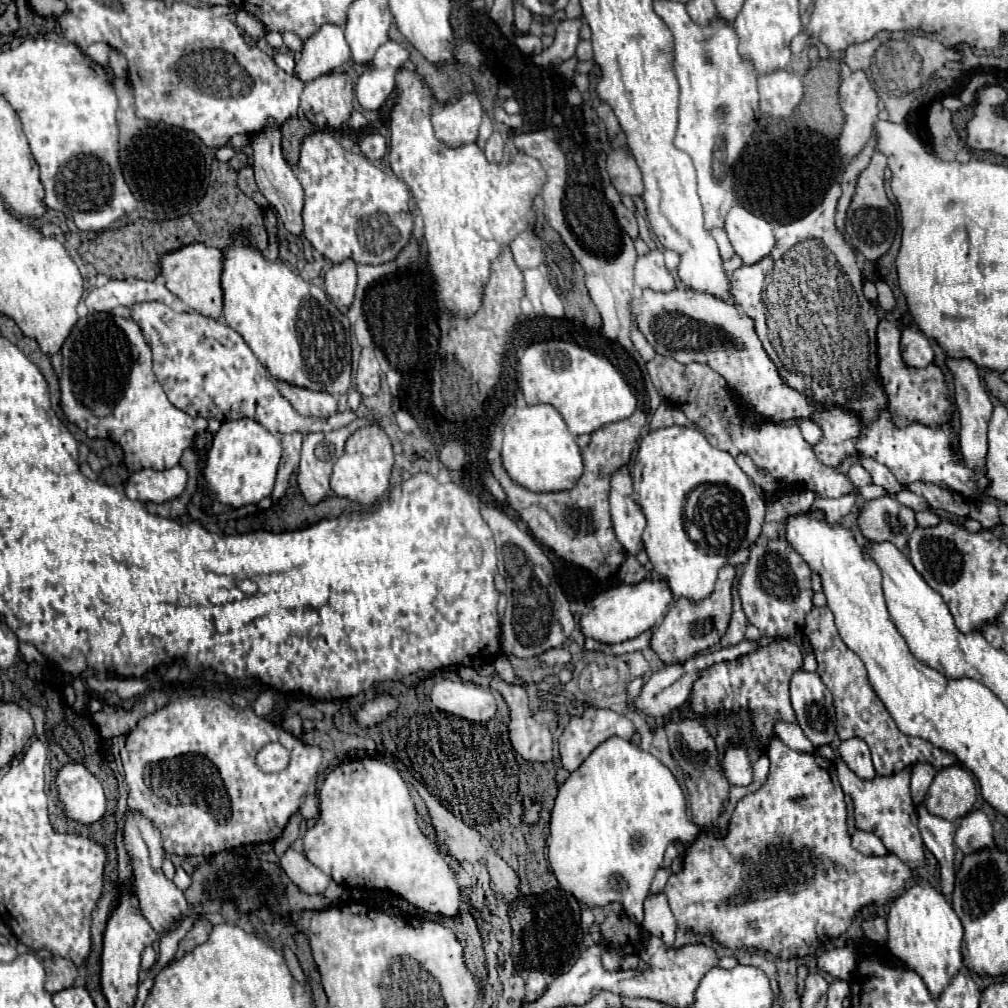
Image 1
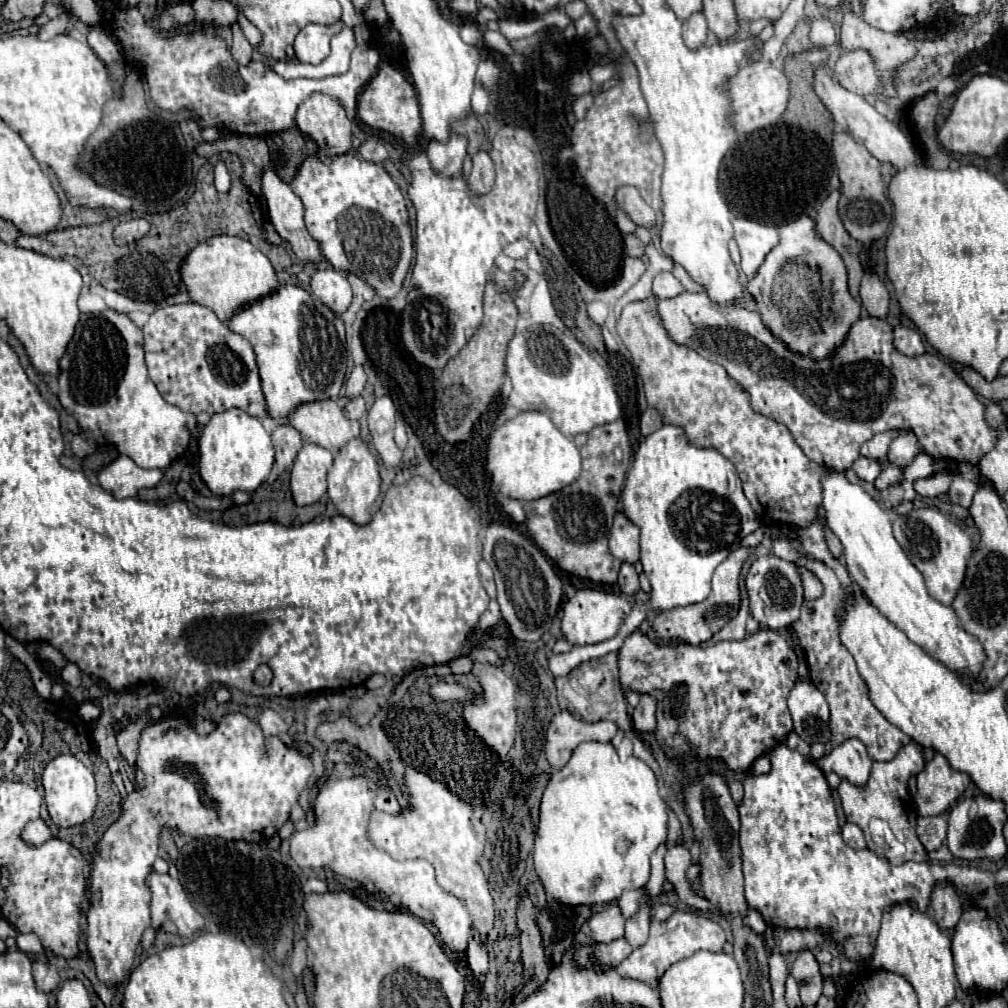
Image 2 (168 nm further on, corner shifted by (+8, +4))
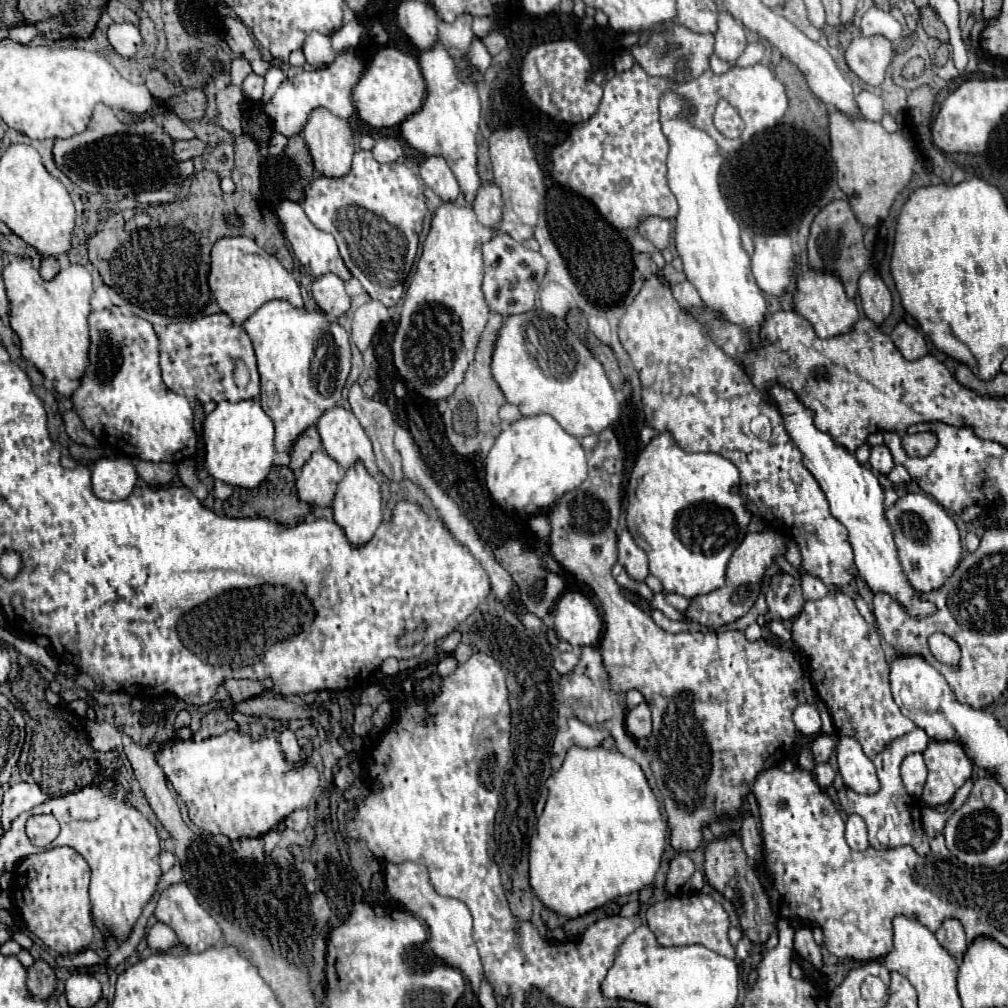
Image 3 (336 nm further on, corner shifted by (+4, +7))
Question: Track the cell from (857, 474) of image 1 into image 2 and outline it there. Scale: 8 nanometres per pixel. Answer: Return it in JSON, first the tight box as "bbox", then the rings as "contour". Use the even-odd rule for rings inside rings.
{"bbox":[851,456,881,482],"contour":[[[861,456],[859,460],[855,460],[855,464],[853,464],[851,470],[859,476],[859,480],[863,480],[863,482],[873,482],[873,480],[879,476],[881,466],[879,466],[877,460],[869,460],[869,458],[863,458],[863,456]]]}

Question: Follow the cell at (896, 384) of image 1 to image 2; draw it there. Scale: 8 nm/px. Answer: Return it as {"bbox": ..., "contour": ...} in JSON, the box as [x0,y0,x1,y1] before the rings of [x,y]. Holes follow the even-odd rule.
{"bbox":[657,292,997,472],"contour":[[[683,292],[675,298],[657,300],[659,318],[675,344],[691,346],[697,354],[711,362],[719,362],[727,374],[751,398],[751,408],[757,414],[785,424],[807,458],[827,468],[845,472],[861,456],[859,448],[865,440],[891,428],[911,428],[919,438],[919,448],[933,458],[967,460],[977,464],[987,454],[997,434],[985,422],[985,404],[963,382],[963,378],[943,360],[933,354],[907,358],[893,346],[893,328],[887,320],[865,316],[857,320],[845,344],[827,360],[813,362],[807,356],[797,356],[785,348],[763,324],[757,312],[741,306],[719,306],[705,292]]]}

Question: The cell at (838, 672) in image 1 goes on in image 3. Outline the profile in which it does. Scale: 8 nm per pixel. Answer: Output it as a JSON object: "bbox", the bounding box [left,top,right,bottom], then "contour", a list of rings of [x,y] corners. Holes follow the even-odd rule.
{"bbox":[791,591,915,759],"contour":[[[841,591],[823,599],[807,601],[801,615],[791,625],[793,641],[811,661],[811,685],[827,705],[837,735],[855,737],[863,753],[875,759],[885,745],[915,729],[891,695],[889,663],[881,647],[879,633],[865,623],[853,599]]]}

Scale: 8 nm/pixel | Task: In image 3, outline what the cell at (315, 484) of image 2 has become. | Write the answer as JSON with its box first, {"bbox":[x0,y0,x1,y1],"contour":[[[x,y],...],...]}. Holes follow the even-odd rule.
{"bbox":[297,449,343,507],"contour":[[[323,449],[315,451],[311,459],[305,463],[301,477],[297,479],[299,499],[309,505],[329,507],[335,497],[337,483],[341,479],[343,473],[337,461],[333,461]]]}

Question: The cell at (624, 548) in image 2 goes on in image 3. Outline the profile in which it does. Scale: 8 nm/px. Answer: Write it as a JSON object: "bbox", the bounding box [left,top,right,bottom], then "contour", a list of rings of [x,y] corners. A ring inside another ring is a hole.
{"bbox":[617,529,649,581],"contour":[[[627,529],[619,535],[617,547],[619,547],[619,563],[625,567],[629,577],[635,581],[645,581],[645,577],[649,575],[647,555],[641,547],[637,547],[637,543],[633,541]]]}

